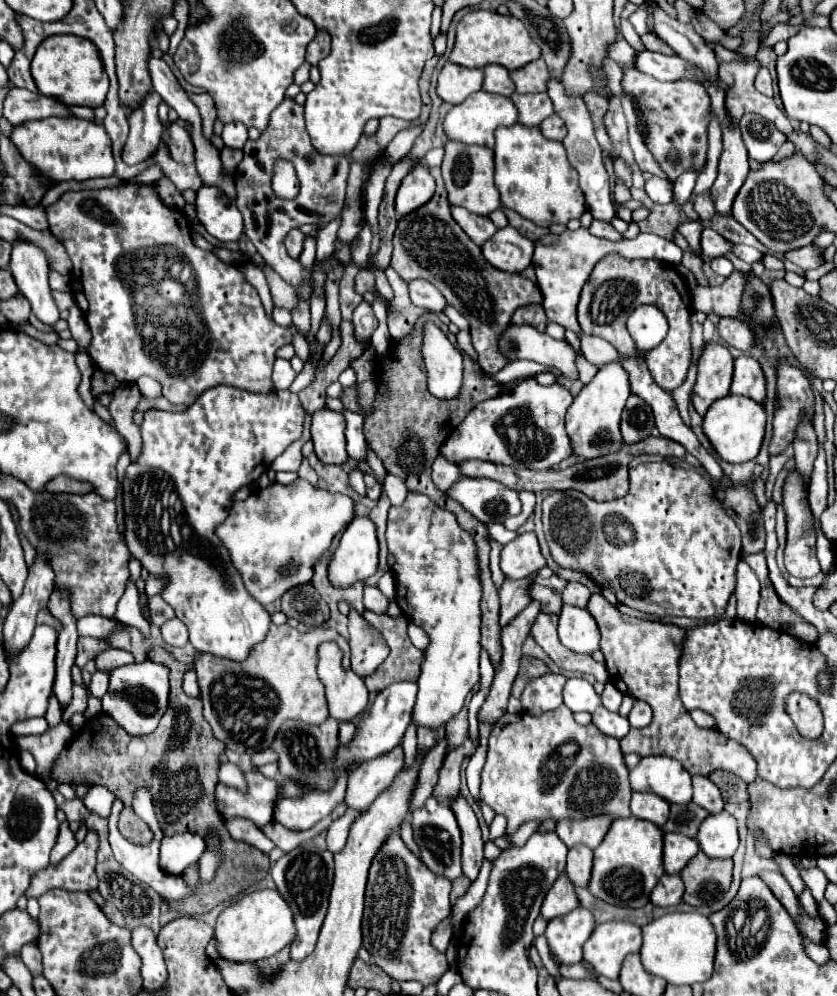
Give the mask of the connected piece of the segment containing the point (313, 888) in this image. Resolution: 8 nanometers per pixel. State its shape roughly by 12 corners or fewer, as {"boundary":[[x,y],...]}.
{"boundary":[[316,845],[286,853],[270,873],[290,905],[298,939],[290,959],[314,951],[334,877]]}

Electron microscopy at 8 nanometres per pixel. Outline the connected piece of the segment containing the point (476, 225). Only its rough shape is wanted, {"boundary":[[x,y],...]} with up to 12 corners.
{"boundary":[[452,207],[452,217],[478,247],[496,233],[488,217],[464,207]]}

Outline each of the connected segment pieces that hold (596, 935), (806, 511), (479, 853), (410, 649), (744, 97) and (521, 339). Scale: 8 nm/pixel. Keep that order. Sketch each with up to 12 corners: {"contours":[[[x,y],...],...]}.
{"contours":[[[598,923],[584,943],[584,961],[618,979],[626,955],[638,953],[640,927]],[[804,483],[784,485],[788,541],[786,571],[808,579],[820,573],[816,535]],[[458,797],[452,811],[462,831],[462,873],[474,881],[484,861],[476,815]],[[362,615],[384,635],[388,659],[364,679],[368,691],[418,681],[424,653],[408,637],[408,619]],[[758,57],[720,63],[726,109],[732,121],[744,113],[770,119],[794,133],[784,111],[754,87]],[[510,325],[500,349],[578,379],[578,351],[530,325]]]}

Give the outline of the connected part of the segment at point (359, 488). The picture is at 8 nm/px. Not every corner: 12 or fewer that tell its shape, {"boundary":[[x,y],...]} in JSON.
{"boundary":[[350,473],[352,489],[366,497],[366,483],[362,473]]}

